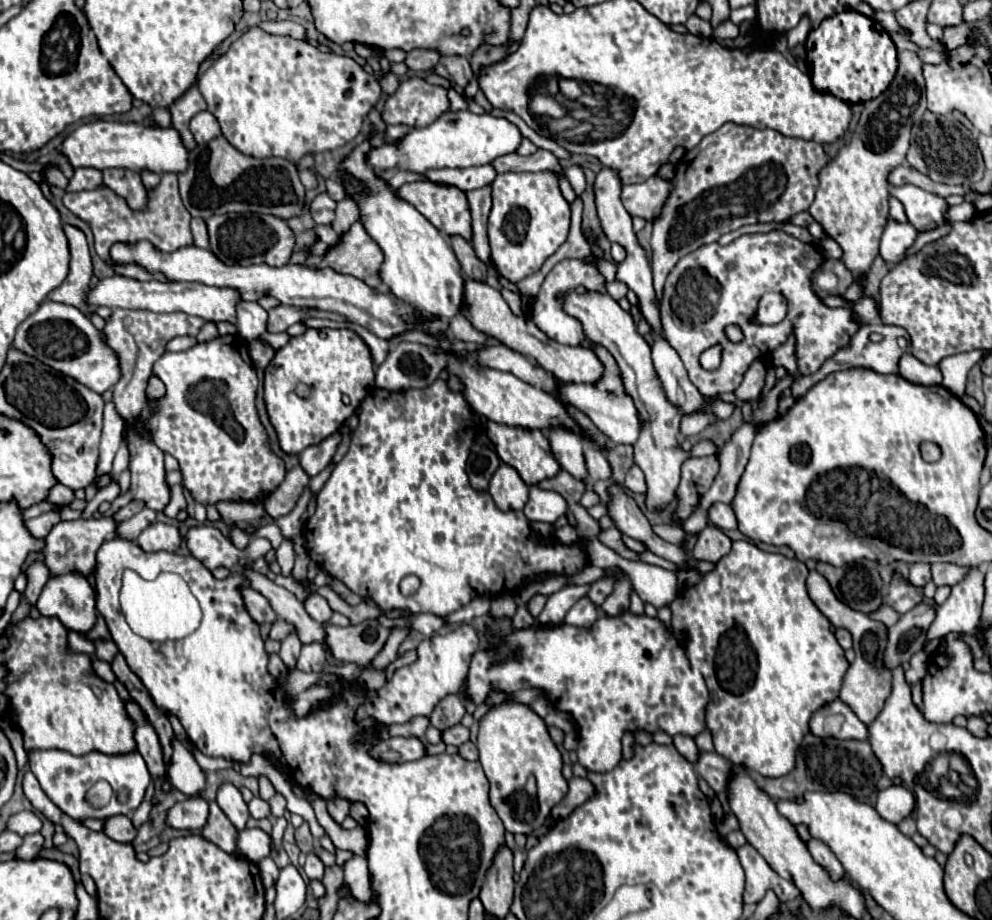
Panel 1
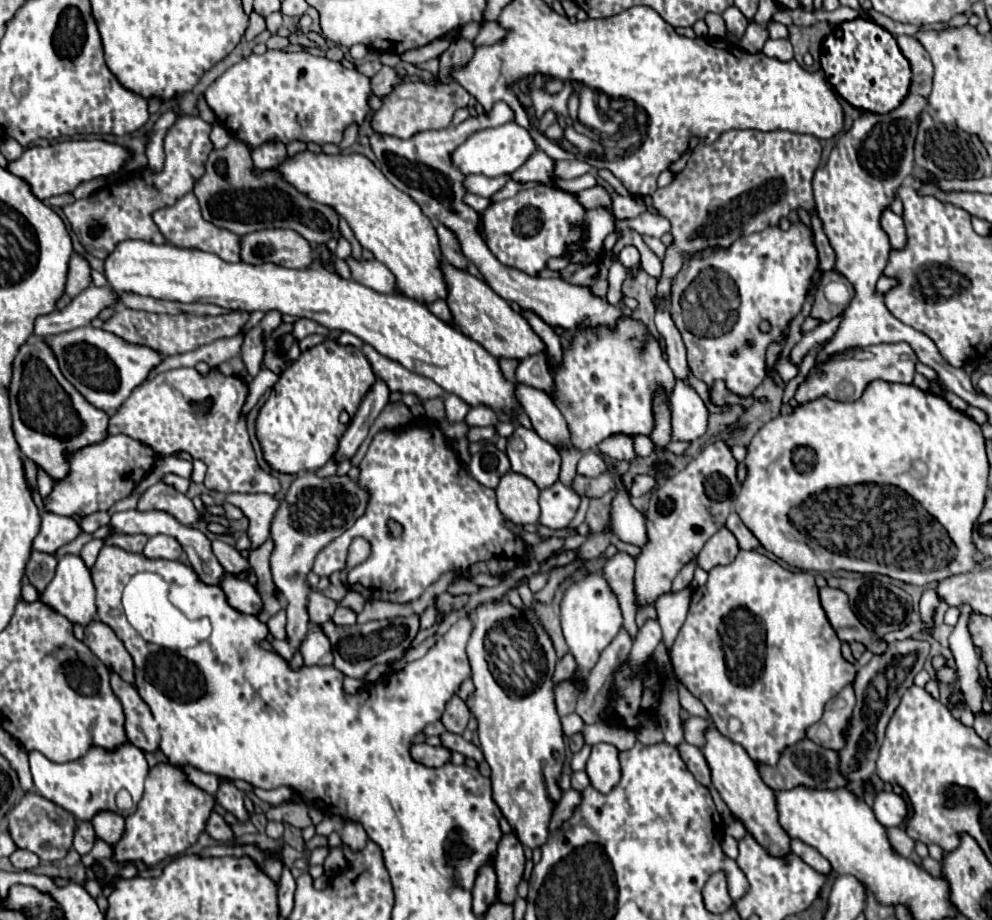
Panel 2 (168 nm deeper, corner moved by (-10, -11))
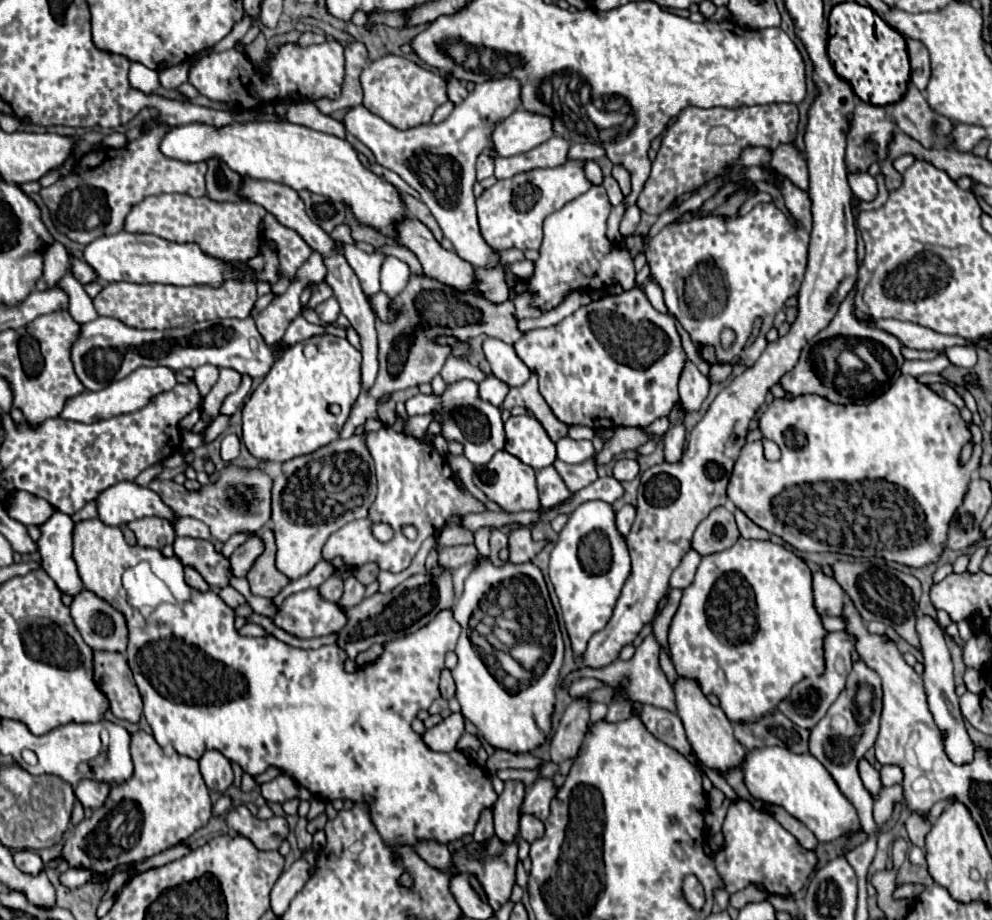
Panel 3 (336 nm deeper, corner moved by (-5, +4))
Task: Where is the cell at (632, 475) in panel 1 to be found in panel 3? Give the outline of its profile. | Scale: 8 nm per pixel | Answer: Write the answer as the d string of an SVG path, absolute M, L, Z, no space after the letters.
M622 458L622 460L616 460L614 462L614 468L612 468L612 476L620 482L624 480L634 480L638 474L638 462L636 460L628 460L628 458Z

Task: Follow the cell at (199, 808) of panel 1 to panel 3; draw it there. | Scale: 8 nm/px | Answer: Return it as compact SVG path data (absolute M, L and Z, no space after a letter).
M246 806L232 808L226 814L226 822L234 832L250 838L258 850L278 850L280 842L288 836L288 822L284 818L272 816L258 820Z

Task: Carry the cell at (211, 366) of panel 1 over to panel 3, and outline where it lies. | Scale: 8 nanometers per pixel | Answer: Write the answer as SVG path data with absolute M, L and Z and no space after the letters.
M164 366L138 368L130 376L126 376L124 380L118 380L114 384L108 384L106 388L102 388L98 392L84 390L78 396L72 396L64 404L64 410L60 412L60 418L90 424L92 420L96 422L96 420L106 420L106 418L120 416L120 414L126 414L126 412L136 412L136 410L144 408L156 394L170 390L174 384L176 384L176 380L174 380L174 372L170 368L164 368Z

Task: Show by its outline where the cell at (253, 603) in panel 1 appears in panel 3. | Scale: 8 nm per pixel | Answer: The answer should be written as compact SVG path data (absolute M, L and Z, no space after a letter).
M176 538L174 554L182 560L184 566L196 568L200 576L210 586L226 586L230 580L230 562L214 550L210 540L194 540L194 538Z

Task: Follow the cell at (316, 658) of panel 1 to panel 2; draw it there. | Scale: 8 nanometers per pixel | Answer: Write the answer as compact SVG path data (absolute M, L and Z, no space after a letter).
M313 625L301 643L301 655L305 659L307 667L325 667L333 665L333 655L331 655L331 643L329 639L321 633L319 625Z

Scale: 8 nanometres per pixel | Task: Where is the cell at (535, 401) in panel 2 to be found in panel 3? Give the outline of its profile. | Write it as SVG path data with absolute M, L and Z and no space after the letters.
M486 338L482 342L482 350L494 376L504 380L508 386L522 386L530 378L530 370L522 364L510 344L504 344L498 338Z

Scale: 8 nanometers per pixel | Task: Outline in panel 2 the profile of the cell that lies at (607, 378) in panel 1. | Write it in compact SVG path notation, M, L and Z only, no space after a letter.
M621 319L617 331L579 329L573 343L563 353L563 363L555 373L555 405L561 409L571 429L573 445L591 451L615 433L649 435L653 429L651 393L657 385L671 395L675 377L661 357L657 341L645 335L645 327L633 319Z

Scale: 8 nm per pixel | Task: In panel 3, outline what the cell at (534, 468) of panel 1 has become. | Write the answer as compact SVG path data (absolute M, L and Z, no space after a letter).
M510 416L506 420L506 452L534 470L556 460L556 444L534 416Z

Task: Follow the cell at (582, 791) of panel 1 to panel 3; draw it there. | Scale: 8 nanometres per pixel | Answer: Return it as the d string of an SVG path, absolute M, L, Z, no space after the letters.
M538 780L528 788L520 806L520 814L532 814L538 820L546 820L546 816L550 814L550 800L554 798L554 794L556 788L552 780Z

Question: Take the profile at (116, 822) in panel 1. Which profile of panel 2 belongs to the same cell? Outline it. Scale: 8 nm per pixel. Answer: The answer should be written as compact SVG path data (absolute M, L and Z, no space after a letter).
M99 813L93 817L93 827L95 827L95 833L99 839L107 841L109 845L115 845L119 843L119 839L123 837L123 831L125 831L125 819L117 813Z

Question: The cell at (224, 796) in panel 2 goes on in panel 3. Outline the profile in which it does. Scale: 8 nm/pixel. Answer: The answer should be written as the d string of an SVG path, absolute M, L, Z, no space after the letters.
M210 750L204 752L198 760L200 764L200 774L208 786L208 790L216 790L216 792L226 792L232 786L232 768L230 768L230 760L226 760L226 756L222 756L222 752L218 750Z

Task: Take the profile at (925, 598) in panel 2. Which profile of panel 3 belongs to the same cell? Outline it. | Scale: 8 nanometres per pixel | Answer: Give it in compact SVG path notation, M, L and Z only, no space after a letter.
M918 616L916 630L918 630L918 636L920 636L920 648L922 648L922 656L924 656L922 680L924 680L924 690L926 690L926 696L928 696L928 708L930 708L930 712L934 716L934 722L938 724L938 730L942 732L942 744L946 748L946 756L954 764L970 764L970 760L974 760L976 746L974 746L972 738L968 736L968 732L966 732L964 716L962 716L962 712L958 708L958 696L954 692L952 660L950 660L950 652L946 648L944 632L928 616Z

